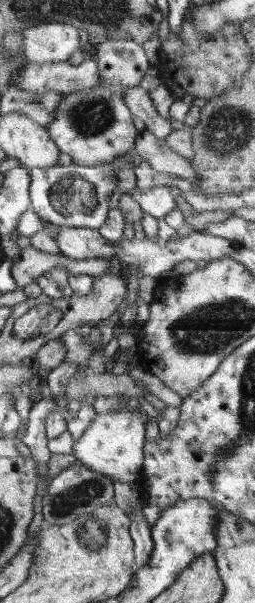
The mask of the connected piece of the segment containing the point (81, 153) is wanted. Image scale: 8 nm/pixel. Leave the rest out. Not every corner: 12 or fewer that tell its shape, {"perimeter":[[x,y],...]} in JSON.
{"perimeter":[[137,41],[97,44],[97,88],[66,93],[48,126],[85,167],[134,152],[125,91],[153,66]]}

